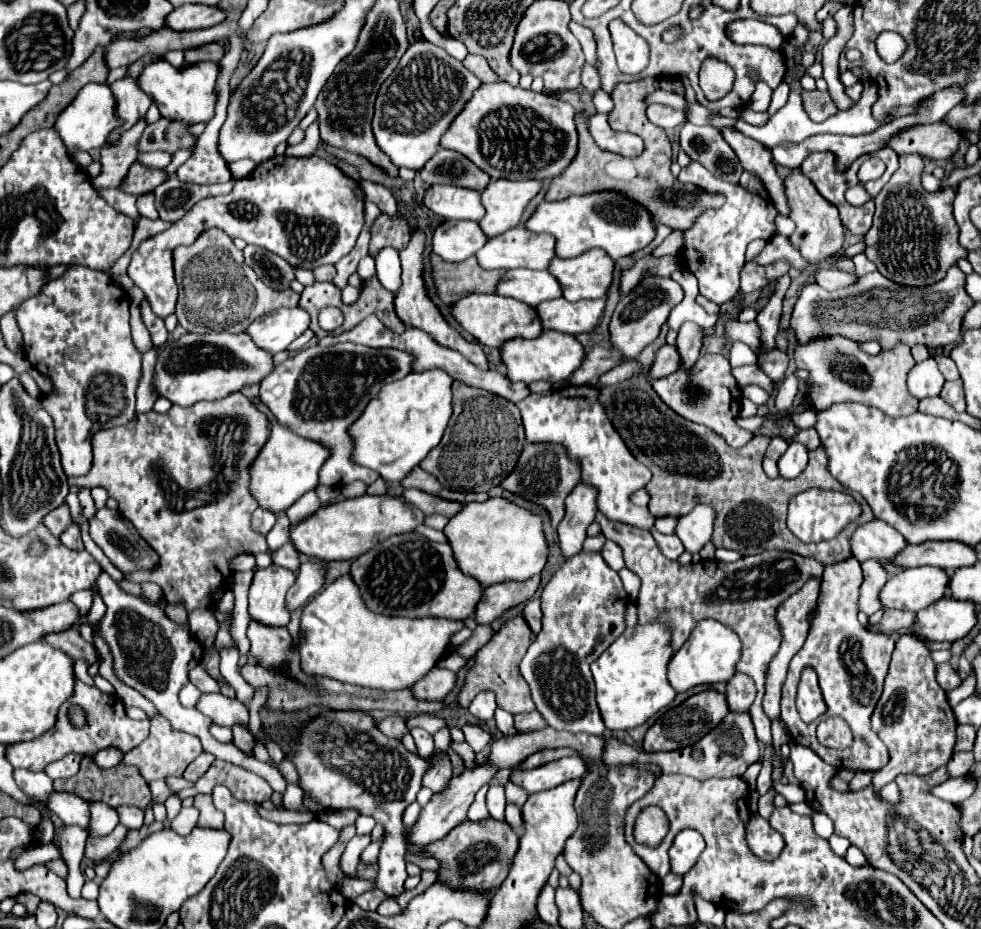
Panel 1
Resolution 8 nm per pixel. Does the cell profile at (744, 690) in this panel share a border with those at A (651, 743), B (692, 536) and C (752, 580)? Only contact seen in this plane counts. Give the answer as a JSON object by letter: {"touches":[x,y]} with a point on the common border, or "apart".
{"A":{"touches":[727,703]},"B":"apart","C":{"touches":[754,685]}}

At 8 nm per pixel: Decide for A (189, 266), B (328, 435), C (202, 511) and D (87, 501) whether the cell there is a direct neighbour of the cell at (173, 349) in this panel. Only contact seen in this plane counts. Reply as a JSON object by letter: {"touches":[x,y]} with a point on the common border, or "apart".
{"A":{"touches":[216,331]},"B":{"touches":[266,376]},"C":{"touches":[205,399]},"D":"apart"}

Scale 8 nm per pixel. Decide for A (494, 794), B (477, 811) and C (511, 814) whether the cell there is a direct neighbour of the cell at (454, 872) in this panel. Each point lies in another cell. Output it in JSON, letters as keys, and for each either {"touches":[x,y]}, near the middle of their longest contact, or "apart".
{"A":{"touches":[495,818]},"B":{"touches":[476,820]},"C":{"touches":[510,824]}}

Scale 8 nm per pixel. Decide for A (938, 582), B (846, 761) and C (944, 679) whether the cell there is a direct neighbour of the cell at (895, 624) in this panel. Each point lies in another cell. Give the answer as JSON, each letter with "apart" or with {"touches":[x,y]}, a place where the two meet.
{"A":{"touches":[900,610]},"B":{"touches":[885,635]},"C":"apart"}

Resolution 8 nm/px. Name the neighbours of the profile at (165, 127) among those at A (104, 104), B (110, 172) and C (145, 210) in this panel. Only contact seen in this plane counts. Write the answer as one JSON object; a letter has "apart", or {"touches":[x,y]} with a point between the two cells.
{"A":"apart","B":{"touches":[140,137]},"C":"apart"}

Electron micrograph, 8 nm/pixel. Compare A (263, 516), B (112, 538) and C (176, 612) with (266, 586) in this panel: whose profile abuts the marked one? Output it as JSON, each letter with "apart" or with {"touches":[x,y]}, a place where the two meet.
{"A":"apart","B":"apart","C":"apart"}

